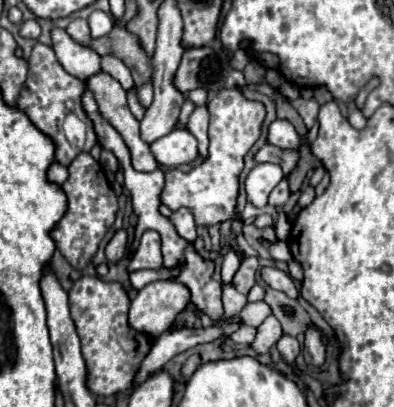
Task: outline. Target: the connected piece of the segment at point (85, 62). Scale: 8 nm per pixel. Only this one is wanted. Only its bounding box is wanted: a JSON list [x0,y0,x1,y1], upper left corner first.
[50,27,100,79]

